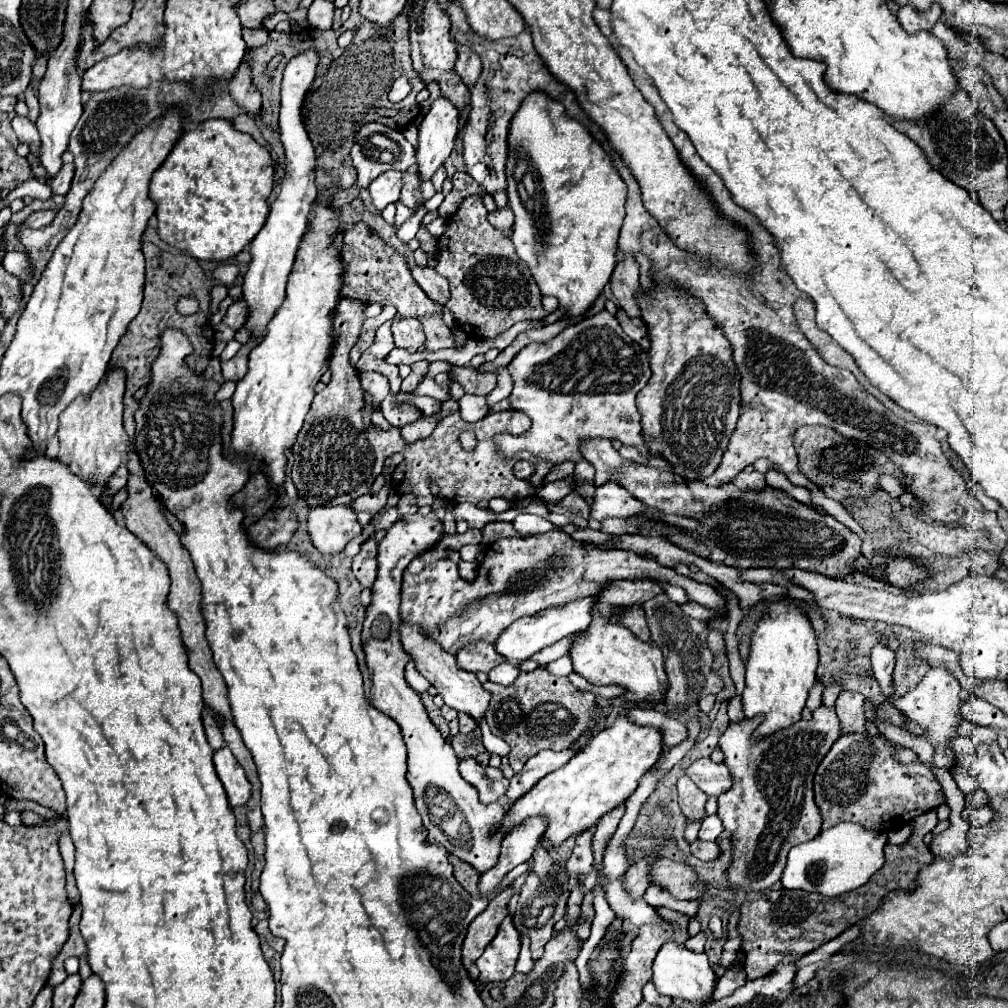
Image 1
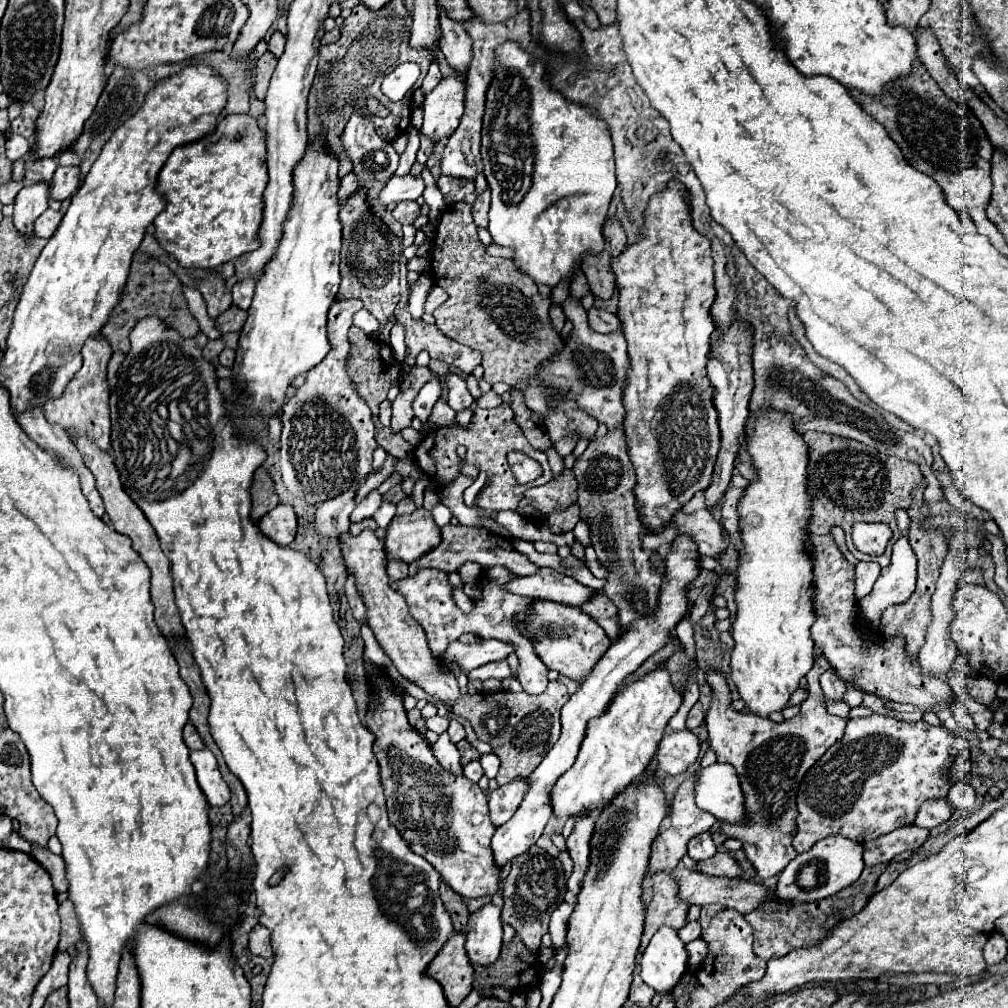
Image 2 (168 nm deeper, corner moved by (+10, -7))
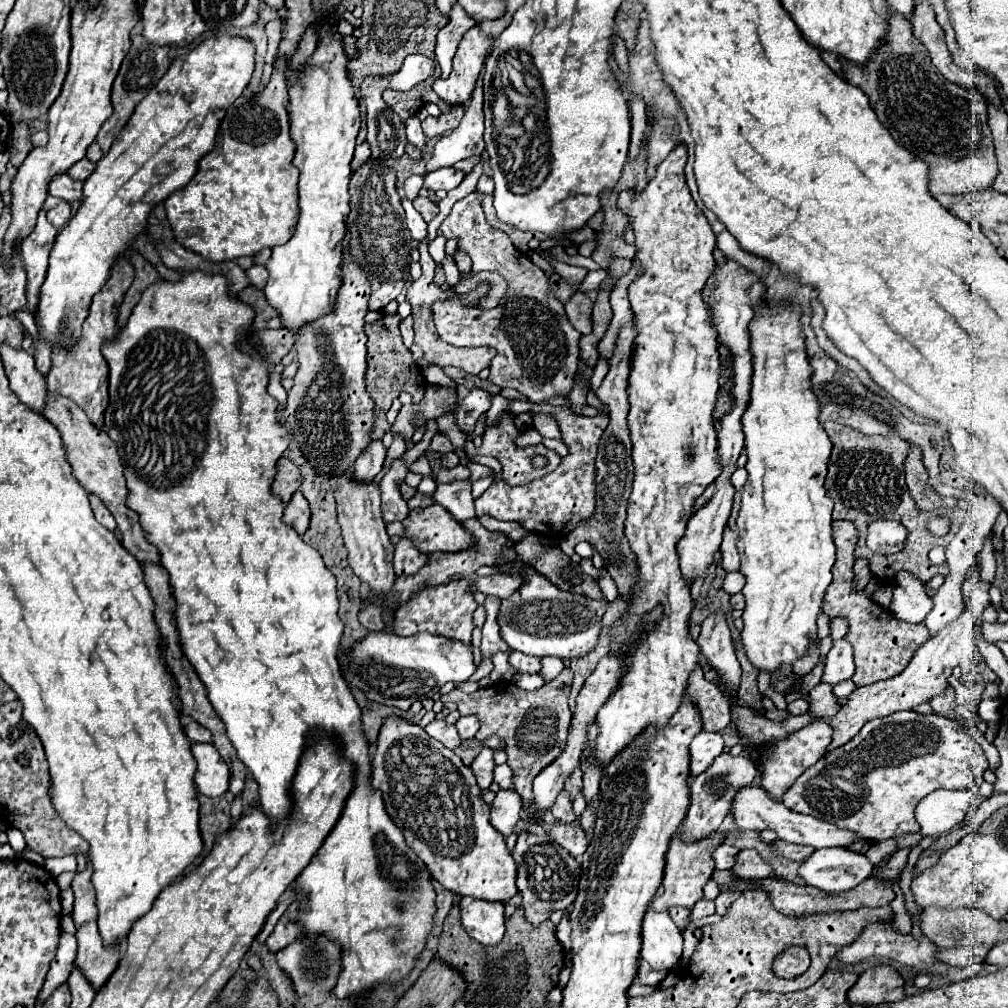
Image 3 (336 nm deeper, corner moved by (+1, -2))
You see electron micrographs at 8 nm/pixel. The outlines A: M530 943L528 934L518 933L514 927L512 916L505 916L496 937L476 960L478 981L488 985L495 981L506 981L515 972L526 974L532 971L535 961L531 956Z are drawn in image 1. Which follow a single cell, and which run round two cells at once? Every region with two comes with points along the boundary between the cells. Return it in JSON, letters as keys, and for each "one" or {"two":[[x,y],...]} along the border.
{"A":{"two":[[520,933],[520,950],[513,966],[515,971]]}}

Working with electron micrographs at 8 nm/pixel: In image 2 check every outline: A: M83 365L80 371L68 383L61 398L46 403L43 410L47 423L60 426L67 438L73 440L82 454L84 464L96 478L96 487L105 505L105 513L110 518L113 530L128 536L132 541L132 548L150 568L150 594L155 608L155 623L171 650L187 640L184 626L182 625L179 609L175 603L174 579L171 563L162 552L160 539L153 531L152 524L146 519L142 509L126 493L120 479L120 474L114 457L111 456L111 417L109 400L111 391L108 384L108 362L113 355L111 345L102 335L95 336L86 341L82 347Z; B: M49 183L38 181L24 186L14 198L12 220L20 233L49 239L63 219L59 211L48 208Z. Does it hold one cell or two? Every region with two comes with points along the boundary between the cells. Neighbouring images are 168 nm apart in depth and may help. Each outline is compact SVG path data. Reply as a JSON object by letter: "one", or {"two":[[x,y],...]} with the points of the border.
{"A":{"two":[[73,440],[78,435],[82,435],[101,450],[109,453]]},"B":{"two":[[48,209],[34,221],[32,225],[33,235]]}}

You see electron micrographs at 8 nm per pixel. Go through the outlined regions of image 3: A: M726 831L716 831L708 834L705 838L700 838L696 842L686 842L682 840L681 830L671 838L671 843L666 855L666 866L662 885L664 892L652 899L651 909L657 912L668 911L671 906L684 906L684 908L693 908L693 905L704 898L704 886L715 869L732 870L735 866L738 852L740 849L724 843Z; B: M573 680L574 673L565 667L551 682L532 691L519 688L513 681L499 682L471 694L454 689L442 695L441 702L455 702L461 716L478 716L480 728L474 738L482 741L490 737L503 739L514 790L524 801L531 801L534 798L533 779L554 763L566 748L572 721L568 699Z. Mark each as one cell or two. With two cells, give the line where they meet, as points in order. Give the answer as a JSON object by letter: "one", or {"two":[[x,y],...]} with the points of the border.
{"A":{"two":[[723,844],[720,844],[711,855],[716,868]]},"B":"one"}

